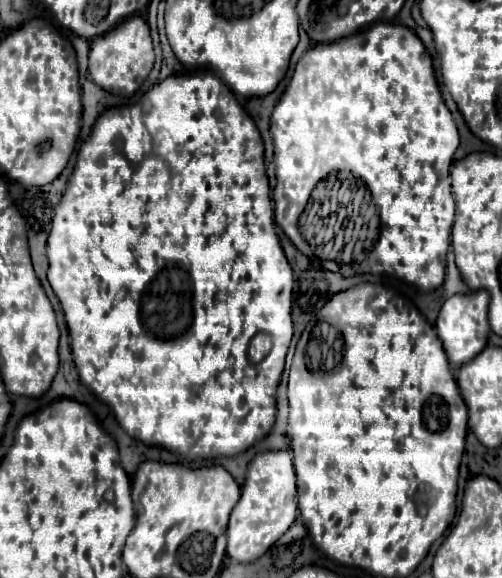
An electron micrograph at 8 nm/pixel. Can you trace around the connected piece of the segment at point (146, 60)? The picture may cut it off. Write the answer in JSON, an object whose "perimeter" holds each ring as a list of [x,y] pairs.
{"perimeter":[[[130,17],[114,27],[110,33],[100,35],[92,41],[90,49],[90,77],[92,81],[108,93],[130,97],[144,83],[154,67],[154,47],[146,21],[142,17]]]}

